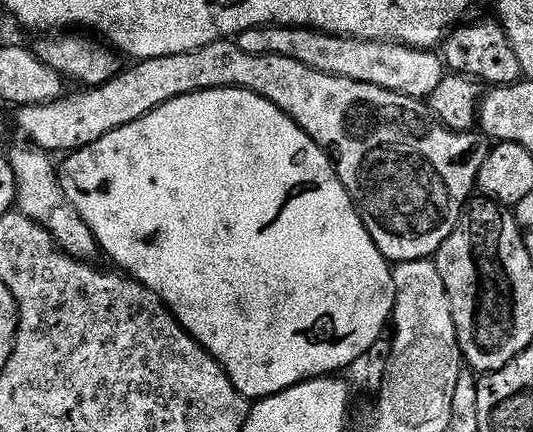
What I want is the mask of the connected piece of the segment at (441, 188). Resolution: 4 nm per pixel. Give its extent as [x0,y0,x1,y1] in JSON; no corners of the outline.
[17,41,491,265]

